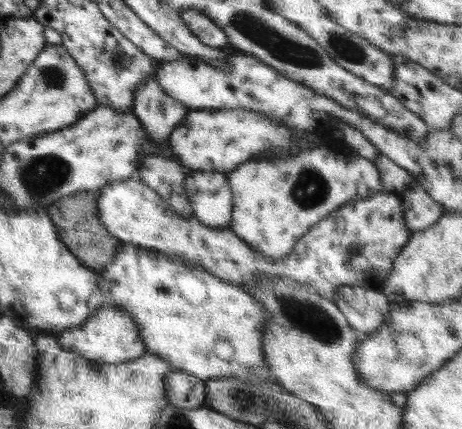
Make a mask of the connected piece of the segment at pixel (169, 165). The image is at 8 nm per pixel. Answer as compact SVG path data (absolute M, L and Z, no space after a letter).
M166 155L146 156L142 158L142 166L138 168L137 178L156 191L169 207L178 213L178 216L190 217L194 212L185 198L186 170L177 158L166 158Z

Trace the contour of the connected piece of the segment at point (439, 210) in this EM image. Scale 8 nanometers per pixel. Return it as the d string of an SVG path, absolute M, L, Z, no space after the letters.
M415 177L412 189L397 195L404 206L404 221L412 234L436 224L446 212L438 202L430 198Z

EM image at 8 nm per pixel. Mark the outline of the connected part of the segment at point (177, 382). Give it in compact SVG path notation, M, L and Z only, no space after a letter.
M176 370L172 374L166 374L164 389L166 389L166 398L173 406L187 410L199 410L205 406L204 381L187 372Z

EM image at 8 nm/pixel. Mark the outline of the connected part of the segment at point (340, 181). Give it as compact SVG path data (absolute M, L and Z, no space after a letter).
M337 143L324 144L313 149L306 148L285 159L248 160L227 175L233 199L230 228L252 249L272 259L288 255L295 241L302 238L316 222L326 218L330 212L340 209L348 202L360 201L376 192L384 191L376 163L360 156L354 148Z

